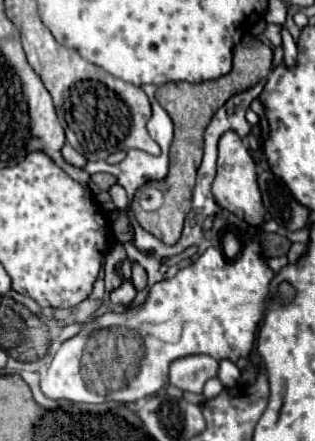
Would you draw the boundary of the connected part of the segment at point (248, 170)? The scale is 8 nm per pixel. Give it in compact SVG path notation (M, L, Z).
M225 132L219 140L219 162L217 162L217 178L213 182L213 196L215 202L245 220L247 224L259 226L265 222L265 206L261 202L261 192L257 186L257 170L251 152L245 148L243 140L239 138L237 132Z

